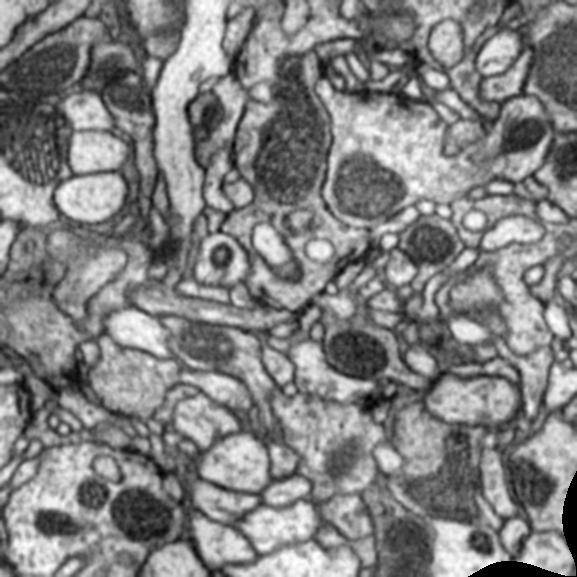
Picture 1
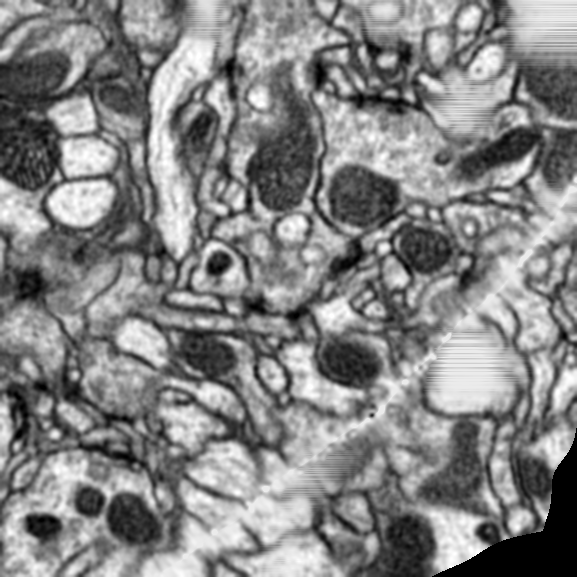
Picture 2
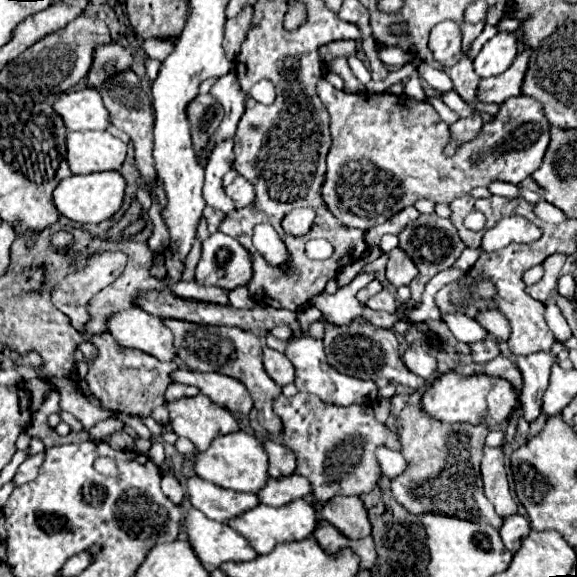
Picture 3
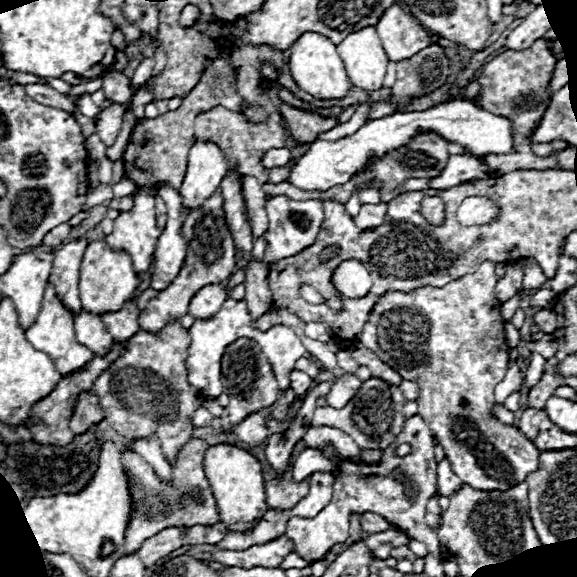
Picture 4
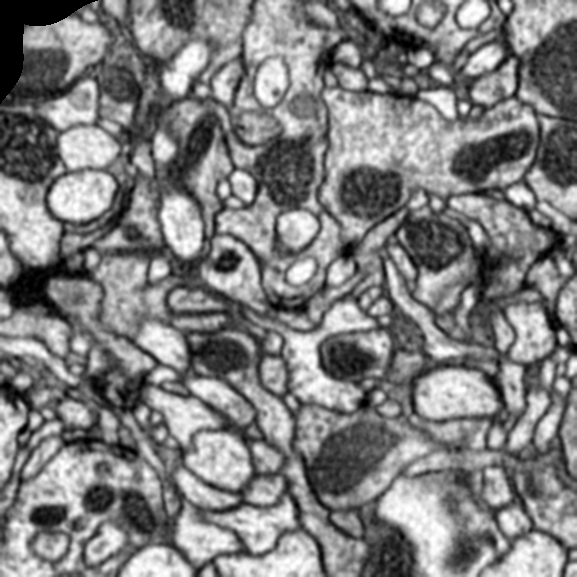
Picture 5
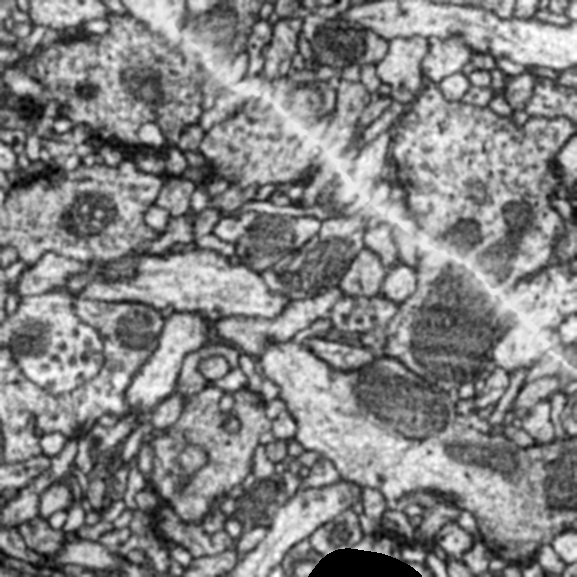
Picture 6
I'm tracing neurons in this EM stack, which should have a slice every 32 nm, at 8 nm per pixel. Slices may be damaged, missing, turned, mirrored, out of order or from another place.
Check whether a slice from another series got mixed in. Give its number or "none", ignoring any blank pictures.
6

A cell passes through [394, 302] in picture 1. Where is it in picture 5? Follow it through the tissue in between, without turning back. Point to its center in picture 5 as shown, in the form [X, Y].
[383, 306]

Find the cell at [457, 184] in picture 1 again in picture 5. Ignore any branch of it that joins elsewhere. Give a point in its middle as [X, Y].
[380, 146]

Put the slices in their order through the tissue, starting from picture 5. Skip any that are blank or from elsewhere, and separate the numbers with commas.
5, 4, 2, 3, 1

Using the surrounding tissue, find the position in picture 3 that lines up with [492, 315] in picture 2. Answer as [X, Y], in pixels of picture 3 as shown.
[488, 323]

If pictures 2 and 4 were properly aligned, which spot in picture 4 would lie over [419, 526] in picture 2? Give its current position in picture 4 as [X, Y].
[91, 478]

